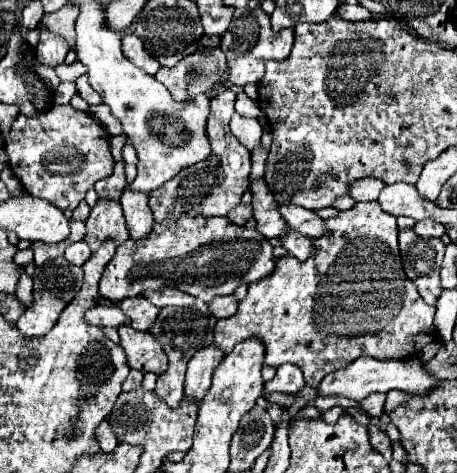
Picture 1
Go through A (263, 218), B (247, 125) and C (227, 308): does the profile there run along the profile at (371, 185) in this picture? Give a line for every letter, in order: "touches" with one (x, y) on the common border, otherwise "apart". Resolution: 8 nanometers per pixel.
A: apart
B: apart
C: apart

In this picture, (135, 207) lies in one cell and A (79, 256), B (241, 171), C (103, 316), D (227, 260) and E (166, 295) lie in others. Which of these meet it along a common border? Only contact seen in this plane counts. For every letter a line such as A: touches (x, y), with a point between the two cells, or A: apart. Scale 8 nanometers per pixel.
A: apart
B: touches (150, 208)
C: apart
D: touches (143, 238)
E: apart

